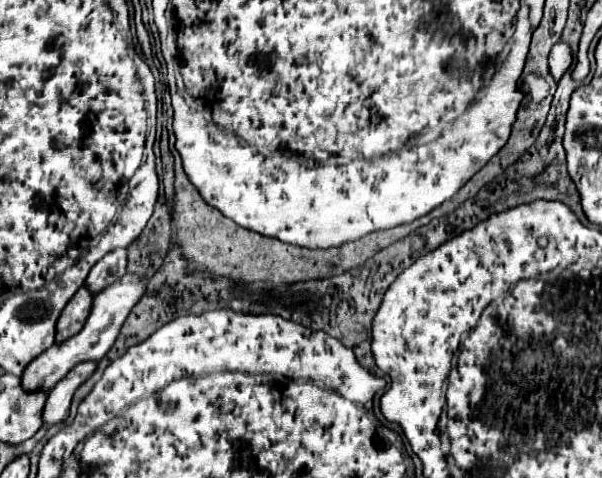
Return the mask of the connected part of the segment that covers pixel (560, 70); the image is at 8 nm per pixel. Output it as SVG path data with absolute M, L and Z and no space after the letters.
M560 40L552 50L550 50L550 72L556 80L560 80L560 76L572 66L572 48L568 46L568 42Z

